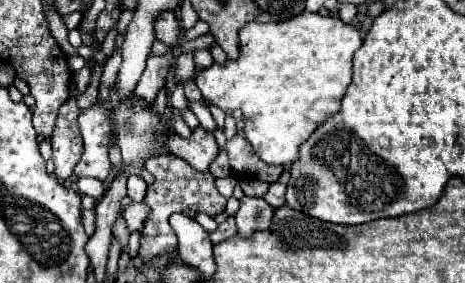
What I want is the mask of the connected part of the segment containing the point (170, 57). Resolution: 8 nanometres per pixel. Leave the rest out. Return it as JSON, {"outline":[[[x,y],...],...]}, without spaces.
{"outline":[[[167,53],[167,55],[151,55],[147,59],[147,67],[145,73],[141,75],[135,91],[139,97],[143,97],[145,101],[153,101],[157,97],[157,91],[165,85],[167,81],[167,69],[175,63],[175,55]]]}

